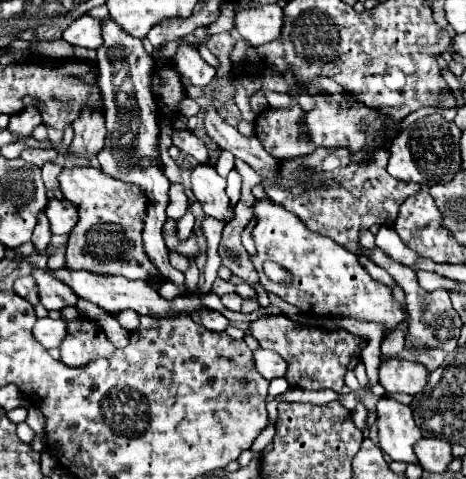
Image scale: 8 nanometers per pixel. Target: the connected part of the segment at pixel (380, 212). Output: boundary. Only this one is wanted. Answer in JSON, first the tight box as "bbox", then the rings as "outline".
{"bbox":[266,148,420,252],"outline":[[[318,148],[306,158],[282,162],[282,172],[274,184],[266,184],[266,194],[278,204],[294,206],[286,210],[294,212],[312,232],[358,252],[358,234],[362,228],[374,224],[392,226],[400,204],[408,196],[420,192],[420,184],[396,180],[386,172],[388,156],[388,150],[350,152],[346,148]]]}

